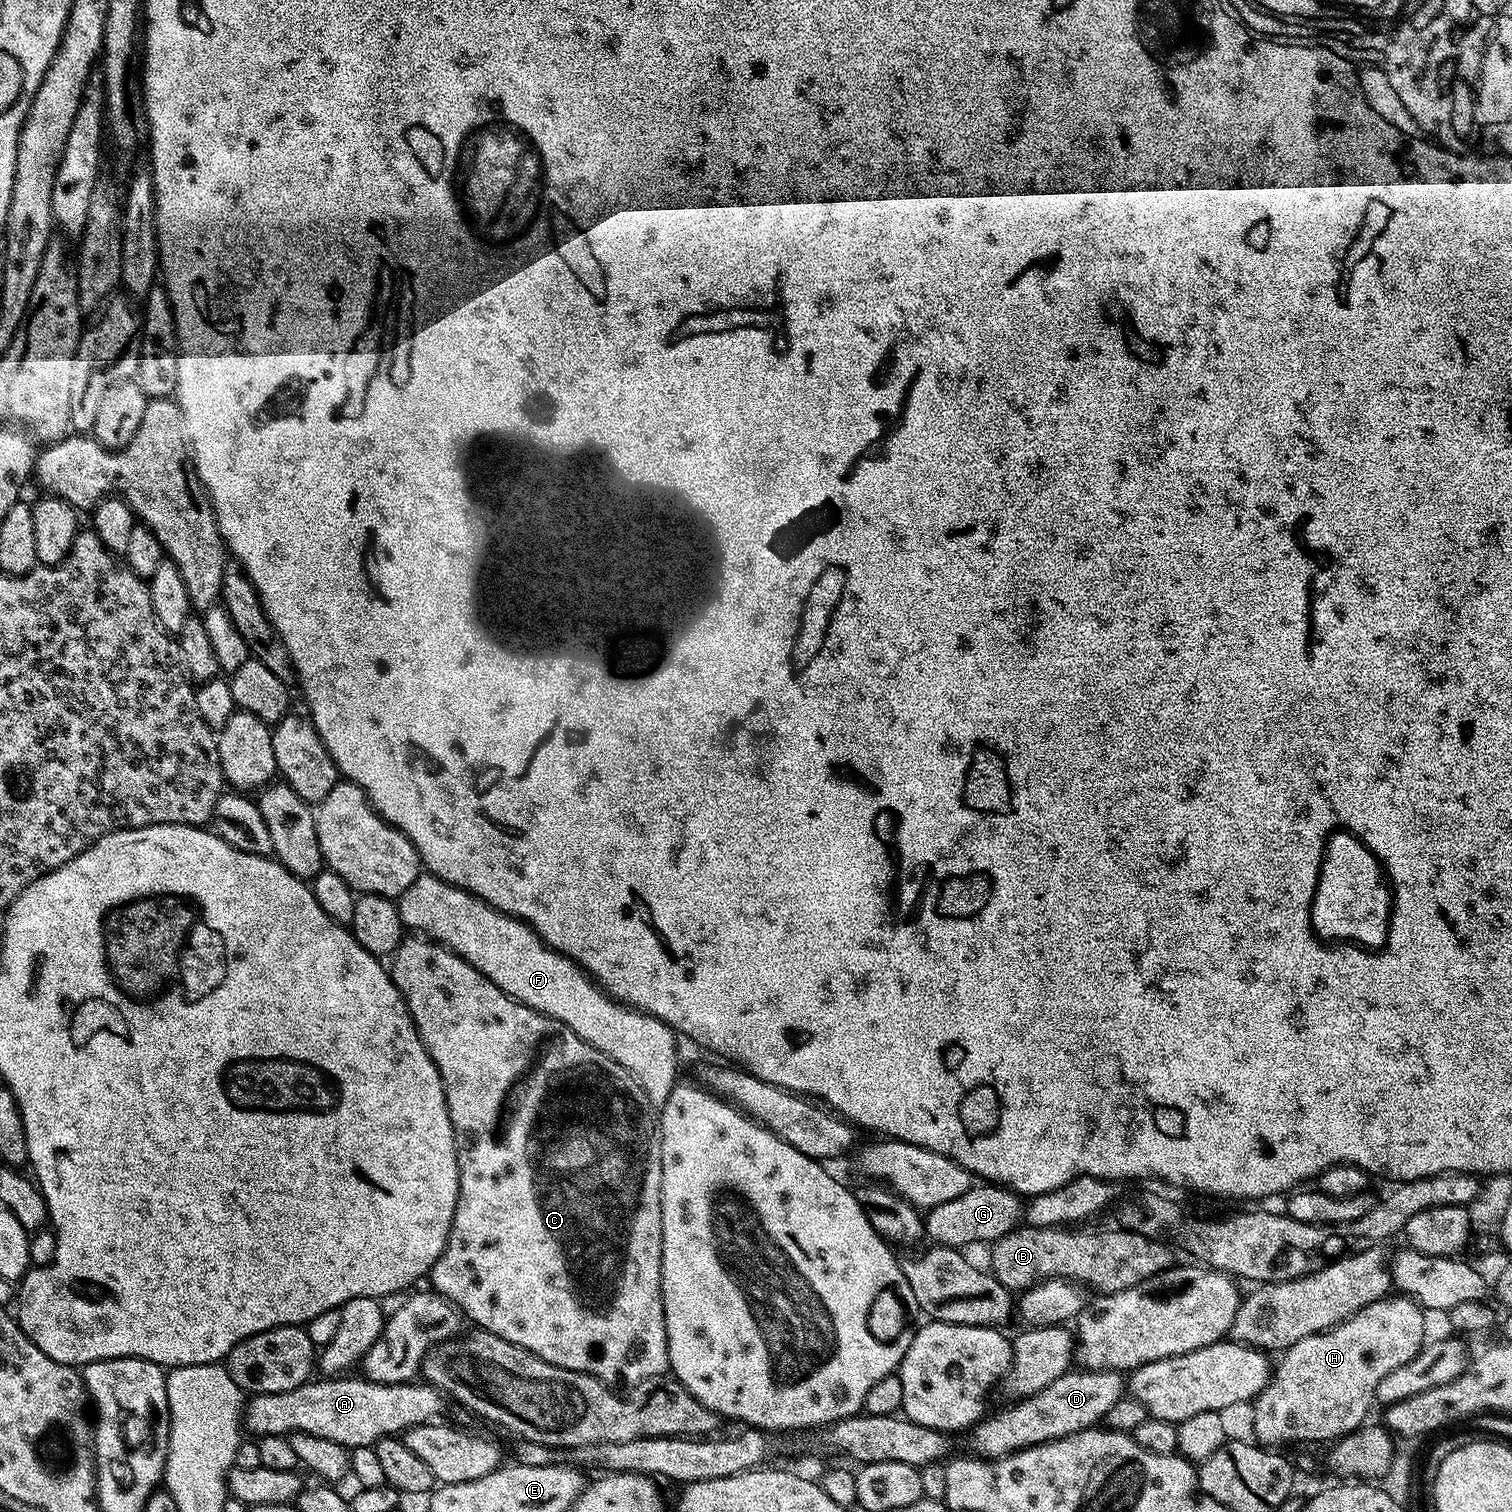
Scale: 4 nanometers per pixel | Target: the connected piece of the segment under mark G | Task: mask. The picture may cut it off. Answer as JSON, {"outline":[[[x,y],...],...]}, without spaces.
{"outline":[[[984,1182],[962,1194],[962,1198],[954,1198],[951,1202],[942,1202],[942,1206],[927,1209],[924,1230],[933,1245],[962,1249],[970,1242],[995,1242],[1014,1231],[1021,1220],[1021,1197],[1010,1188]]]}

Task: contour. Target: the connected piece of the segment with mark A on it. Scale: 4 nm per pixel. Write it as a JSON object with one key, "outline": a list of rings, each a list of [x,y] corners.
{"outline":[[[313,1378],[308,1383],[282,1394],[253,1395],[247,1401],[242,1413],[243,1423],[257,1437],[282,1436],[293,1432],[318,1434],[320,1438],[330,1438],[343,1448],[366,1448],[375,1446],[383,1436],[403,1434],[419,1424],[433,1423],[444,1412],[446,1396],[439,1388],[427,1382],[409,1382],[407,1384],[379,1384],[373,1380],[357,1378]]]}

